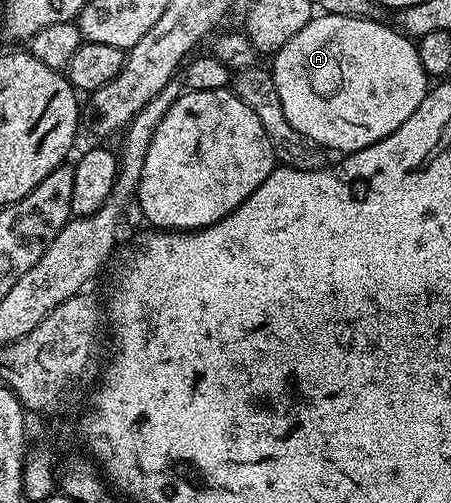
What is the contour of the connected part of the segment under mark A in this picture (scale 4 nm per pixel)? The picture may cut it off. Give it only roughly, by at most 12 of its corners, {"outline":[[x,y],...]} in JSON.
{"outline":[[367,16],[271,57],[286,122],[347,154],[430,91],[416,44]]}

